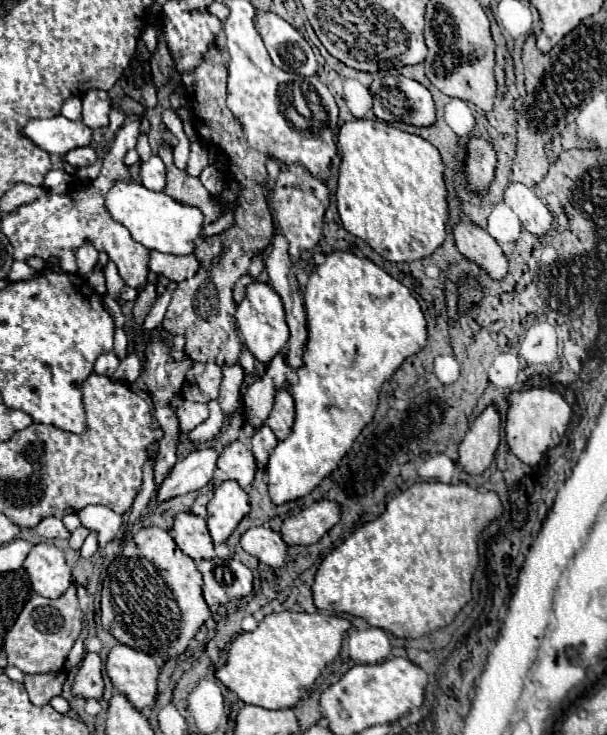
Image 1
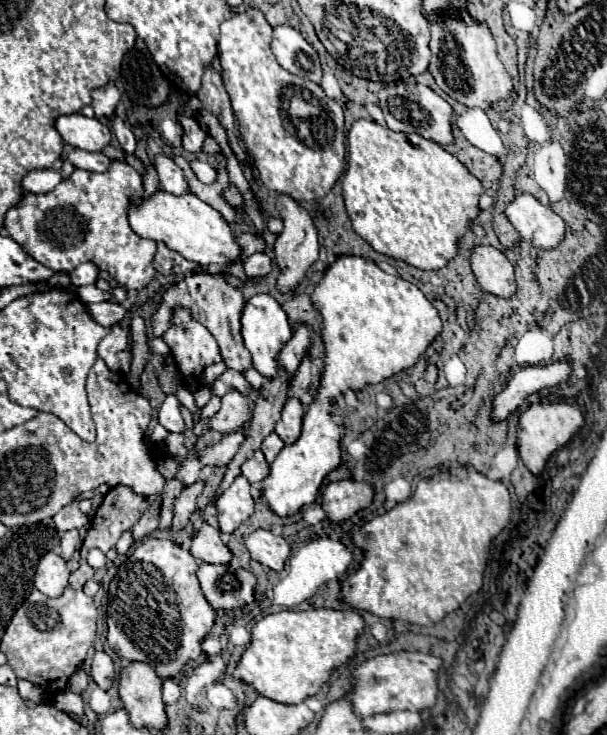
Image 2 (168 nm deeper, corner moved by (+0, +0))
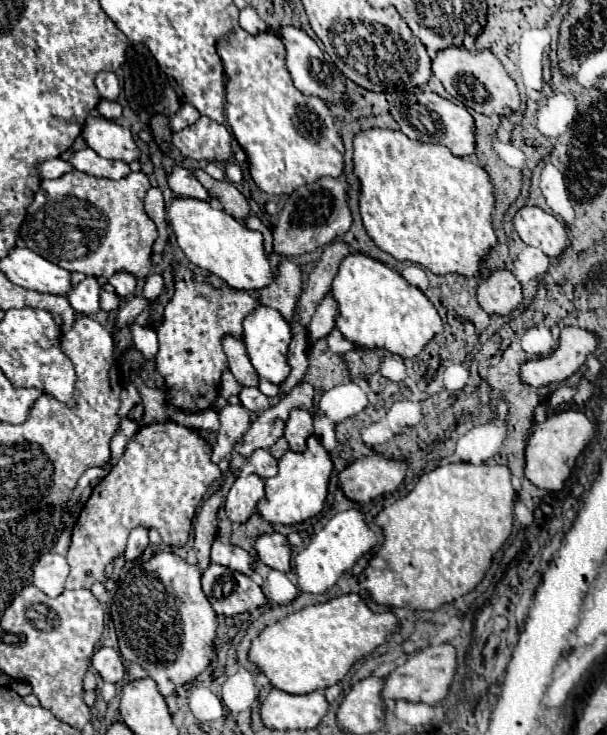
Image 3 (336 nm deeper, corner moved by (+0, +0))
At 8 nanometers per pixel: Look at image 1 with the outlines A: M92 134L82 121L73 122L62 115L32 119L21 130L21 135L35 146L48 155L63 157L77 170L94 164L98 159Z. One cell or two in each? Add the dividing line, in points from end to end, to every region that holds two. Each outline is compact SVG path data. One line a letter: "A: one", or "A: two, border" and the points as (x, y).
A: two, border (92, 144), (73, 147), (63, 157)

